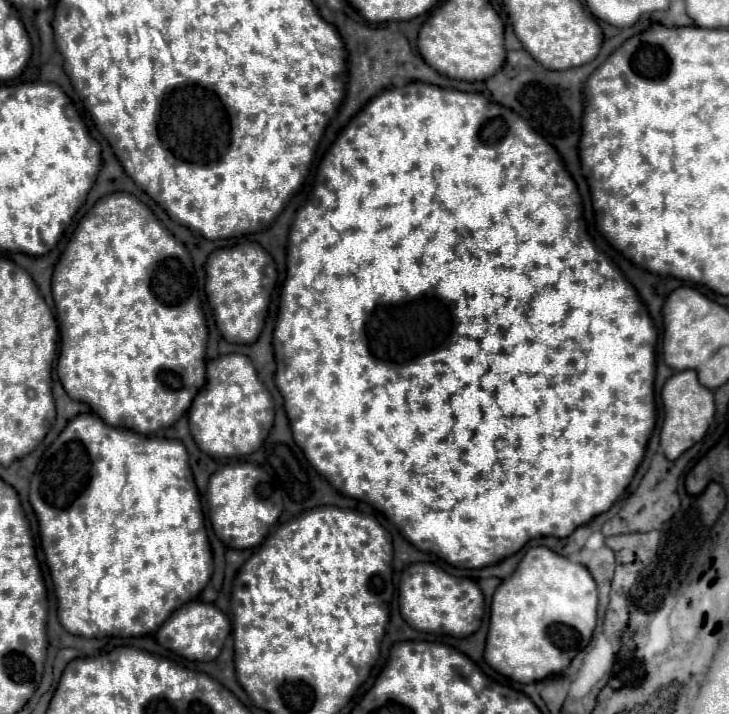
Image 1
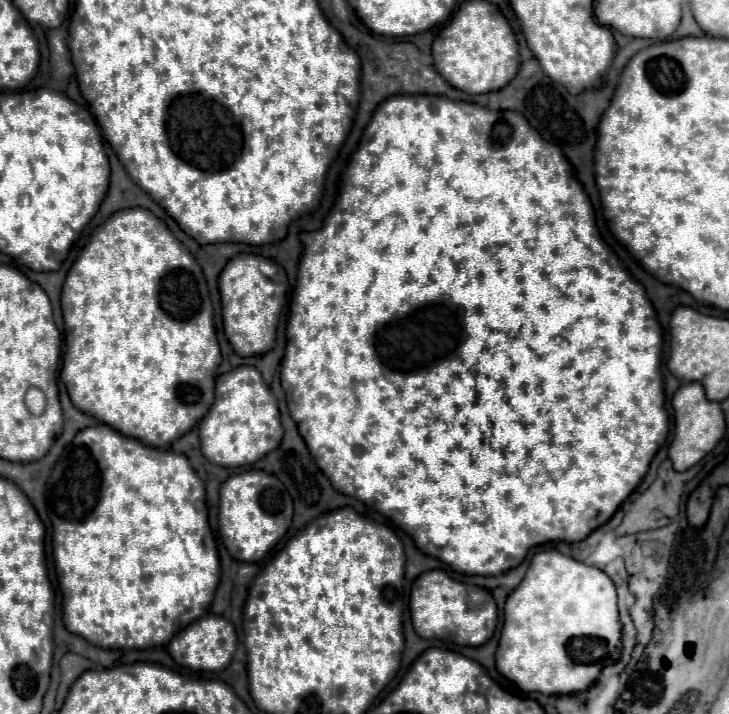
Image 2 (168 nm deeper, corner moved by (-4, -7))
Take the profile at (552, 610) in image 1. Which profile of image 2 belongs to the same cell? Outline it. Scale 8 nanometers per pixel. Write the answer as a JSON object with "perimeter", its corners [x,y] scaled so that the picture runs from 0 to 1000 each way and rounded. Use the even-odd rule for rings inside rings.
{"perimeter":[[[765,770],[733,776],[719,812],[705,824],[691,849],[691,880],[680,913],[680,936],[719,969],[785,972],[807,966],[829,933],[845,930],[853,919],[853,871],[848,857],[848,832],[840,810]]]}

